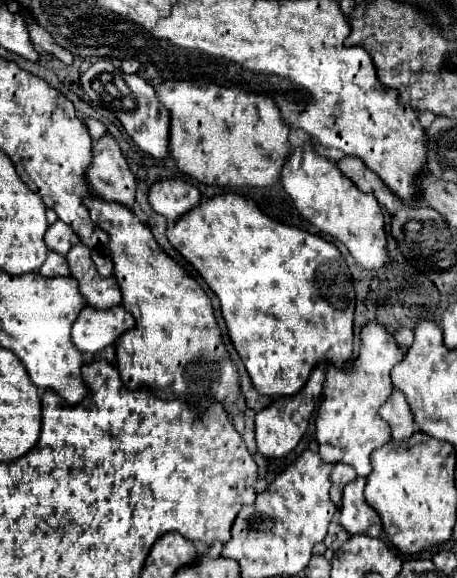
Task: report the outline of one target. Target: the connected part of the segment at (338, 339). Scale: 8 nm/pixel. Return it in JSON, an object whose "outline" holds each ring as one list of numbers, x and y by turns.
{"outline":[[223,193,223,195,215,195,213,199,201,203,197,209,191,209,185,217,181,217,181,221,173,223,169,229,167,229,167,239,169,243,197,269,197,273,205,279,205,283,209,285,209,289,219,297,219,303,221,303,221,313,223,313,223,319,225,319,225,325,227,325,227,333,231,337,231,343,235,347,235,351,239,353,255,389,261,393,261,395,295,395,303,385,305,381,309,379,309,373,315,365,319,365,321,361,333,361,333,365,341,367,345,365,351,355,353,355,353,311,355,311,355,289,353,289,353,281,351,281,351,275,349,275,349,269,345,265,345,259,343,255,339,253,339,249,317,237,317,235,311,235,307,231,301,231,297,227,287,227,283,223,277,223,275,219,267,217,265,213,259,211,257,203,243,197,243,195,235,195,235,193]]}

